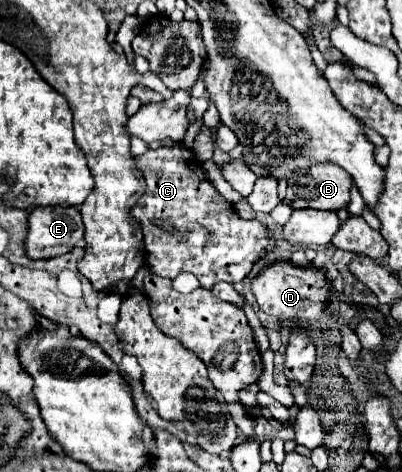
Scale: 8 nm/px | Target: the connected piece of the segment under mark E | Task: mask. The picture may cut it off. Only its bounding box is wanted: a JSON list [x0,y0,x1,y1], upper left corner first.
[25,206,83,260]

